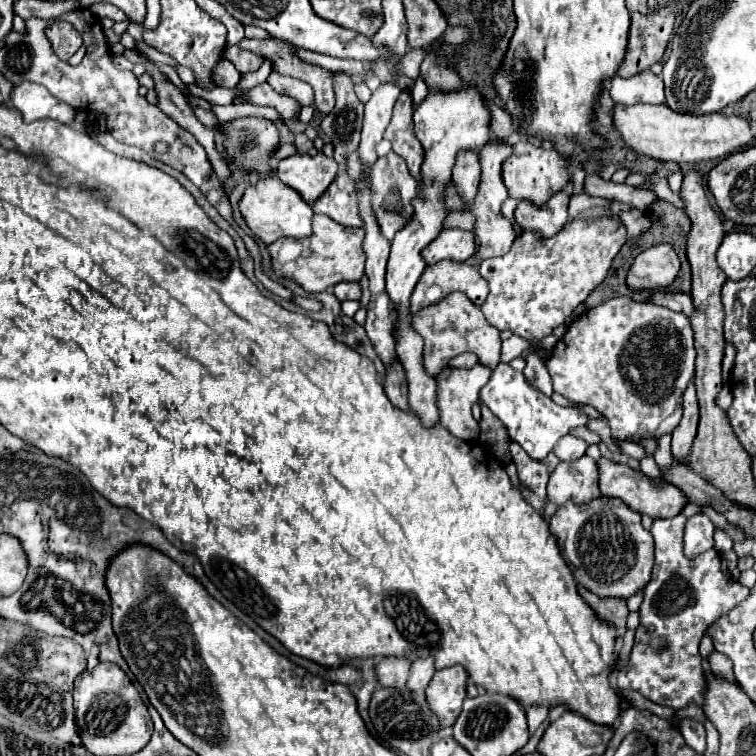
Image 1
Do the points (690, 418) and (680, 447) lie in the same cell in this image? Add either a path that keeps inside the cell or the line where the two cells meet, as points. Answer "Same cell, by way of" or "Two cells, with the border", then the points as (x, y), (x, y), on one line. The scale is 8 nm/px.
Same cell, by way of (686, 433)

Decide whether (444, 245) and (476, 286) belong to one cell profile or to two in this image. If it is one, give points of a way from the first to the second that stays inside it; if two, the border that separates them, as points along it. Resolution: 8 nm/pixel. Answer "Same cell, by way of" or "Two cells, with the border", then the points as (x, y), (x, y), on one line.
Two cells, with the border (428, 265), (432, 266), (433, 264), (436, 264), (437, 262), (443, 260), (454, 260), (456, 263), (470, 261)

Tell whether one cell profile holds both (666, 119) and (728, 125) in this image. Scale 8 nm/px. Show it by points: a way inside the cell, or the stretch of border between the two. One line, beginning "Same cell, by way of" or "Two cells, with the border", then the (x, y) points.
Same cell, by way of (686, 137)

